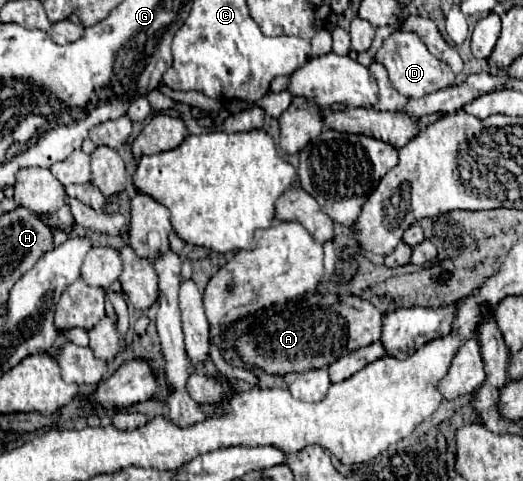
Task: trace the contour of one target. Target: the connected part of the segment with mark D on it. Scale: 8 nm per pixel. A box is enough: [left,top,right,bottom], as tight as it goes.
[375,31,453,99]

